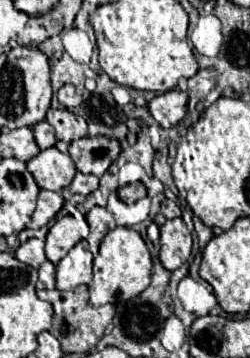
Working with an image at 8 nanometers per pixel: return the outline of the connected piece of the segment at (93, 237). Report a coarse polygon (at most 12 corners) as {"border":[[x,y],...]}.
{"border":[[104,207],[83,214],[90,228],[89,246],[98,245],[116,227]]}

